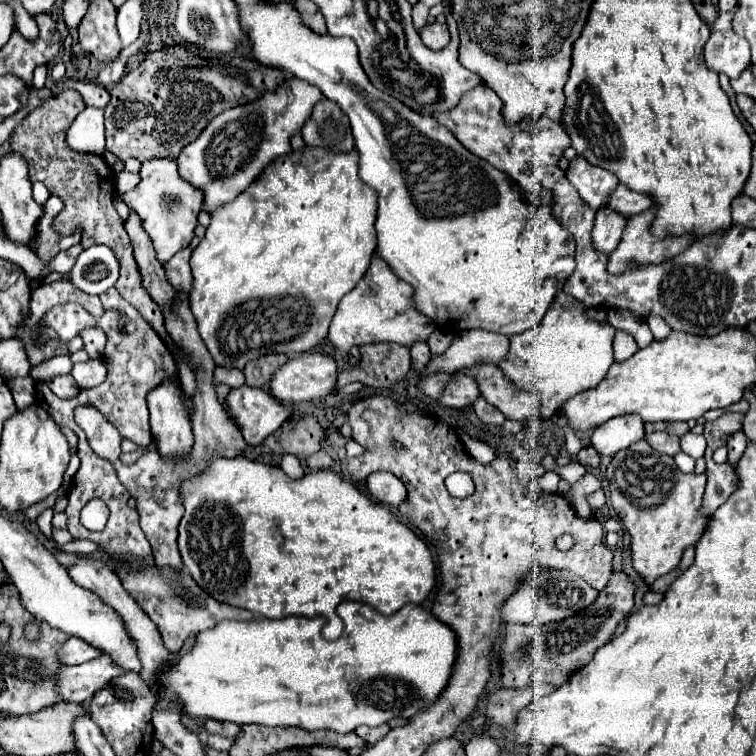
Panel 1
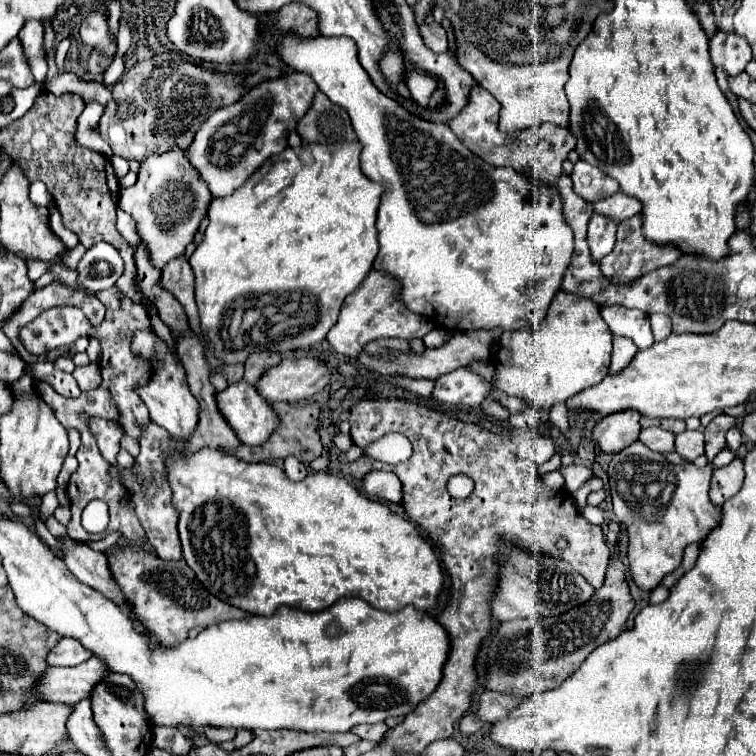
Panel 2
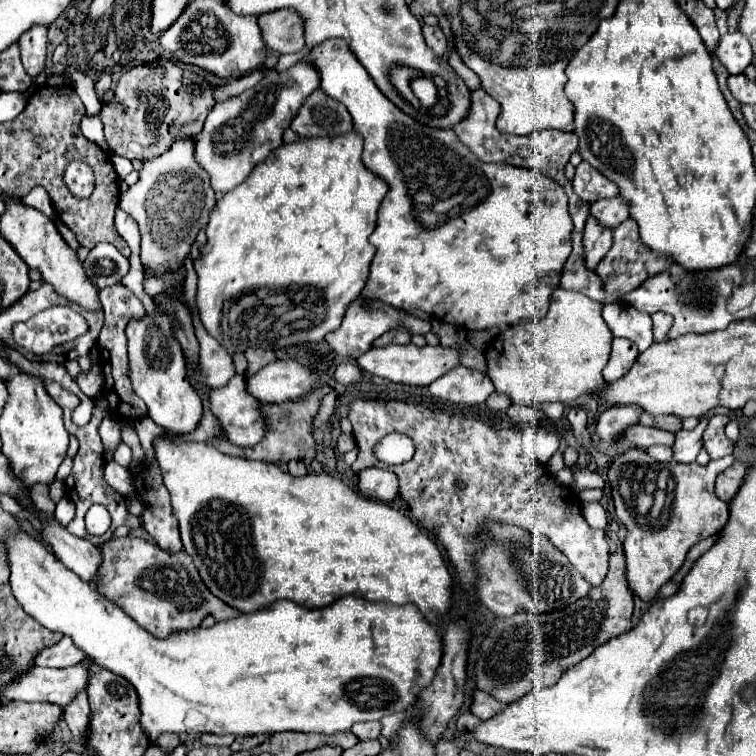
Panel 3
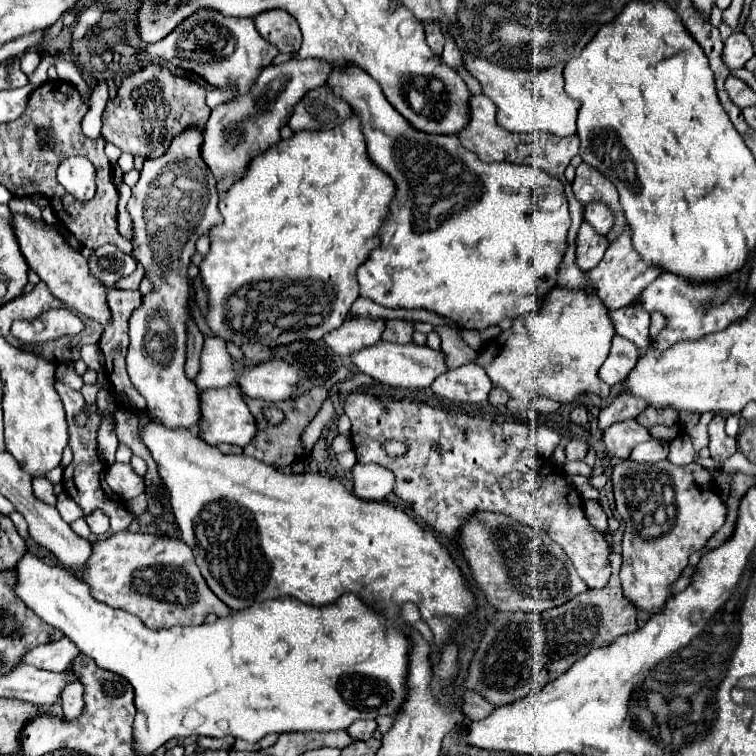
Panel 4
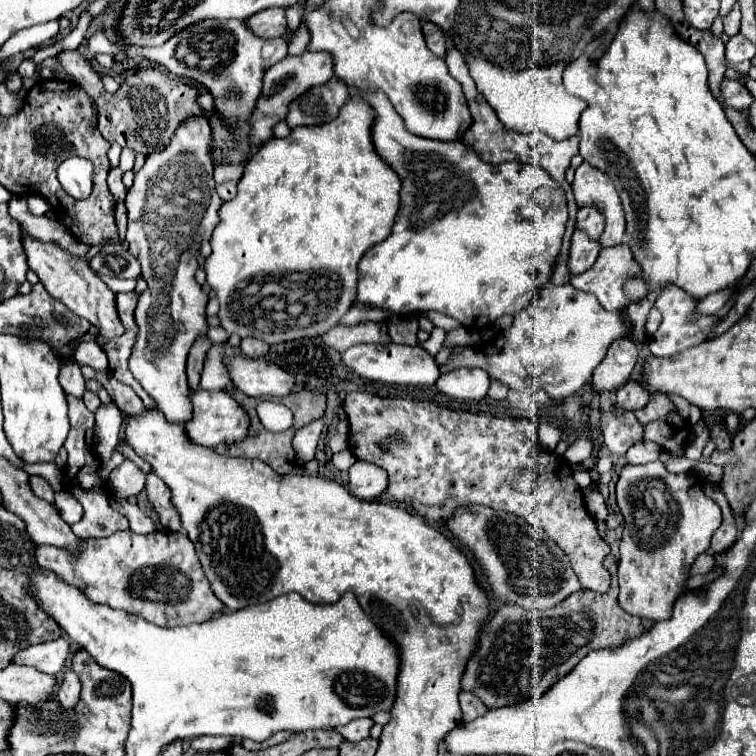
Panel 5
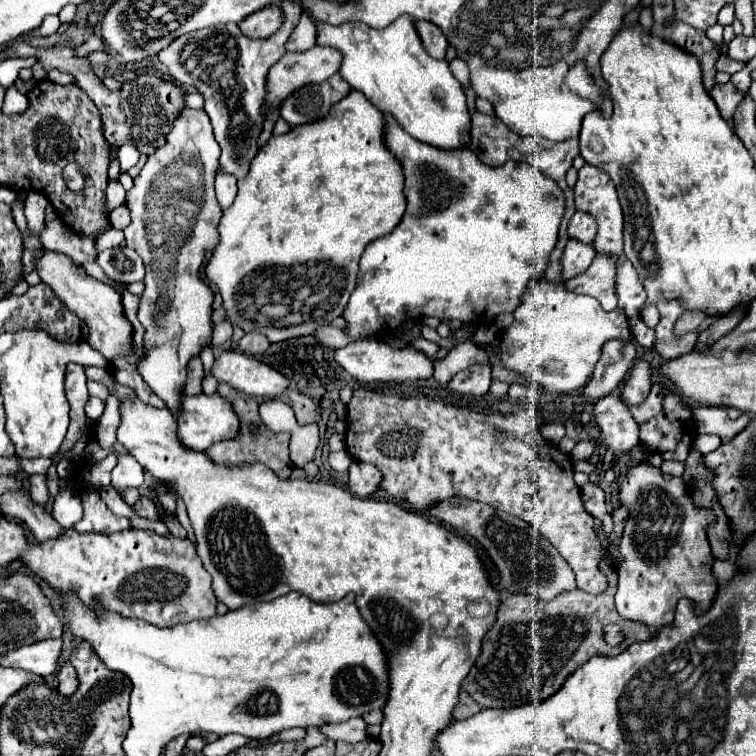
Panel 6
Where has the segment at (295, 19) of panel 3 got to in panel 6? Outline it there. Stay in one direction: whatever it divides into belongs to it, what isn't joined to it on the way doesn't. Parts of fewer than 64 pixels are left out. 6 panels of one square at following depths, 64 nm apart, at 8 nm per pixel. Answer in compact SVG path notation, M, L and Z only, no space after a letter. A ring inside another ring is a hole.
M266 6L250 16L246 16L240 22L240 30L244 32L244 36L260 40L260 38L268 38L272 36L276 30L280 30L284 22L282 10L278 6Z

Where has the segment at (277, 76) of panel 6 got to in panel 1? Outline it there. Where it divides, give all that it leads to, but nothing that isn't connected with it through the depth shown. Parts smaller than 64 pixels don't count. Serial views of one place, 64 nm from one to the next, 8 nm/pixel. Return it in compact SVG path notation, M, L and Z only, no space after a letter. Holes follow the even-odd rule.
M288 78L276 90L262 92L256 100L224 110L220 116L212 118L208 128L178 156L178 170L184 180L204 190L206 212L214 212L218 206L232 202L272 160L292 152L290 138L300 132L320 98L322 92L316 86Z

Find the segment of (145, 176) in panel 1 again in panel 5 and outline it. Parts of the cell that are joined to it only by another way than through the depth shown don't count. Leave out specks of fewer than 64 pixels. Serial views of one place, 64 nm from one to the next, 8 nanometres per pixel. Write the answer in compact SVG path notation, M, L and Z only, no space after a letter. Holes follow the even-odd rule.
M188 116L180 128L176 128L170 144L148 156L142 170L136 172L134 184L126 194L126 208L128 208L128 232L126 242L128 250L140 260L142 264L142 278L148 282L148 290L140 294L138 308L136 308L136 324L138 324L138 340L130 358L130 370L142 388L156 400L156 408L164 412L168 422L184 424L192 418L192 404L188 400L190 388L186 382L186 358L196 342L198 336L206 336L208 322L206 322L206 304L208 294L196 282L194 274L198 268L198 250L202 240L210 240L212 230L216 228L218 210L222 200L214 190L212 178L212 130L208 124L208 116Z

